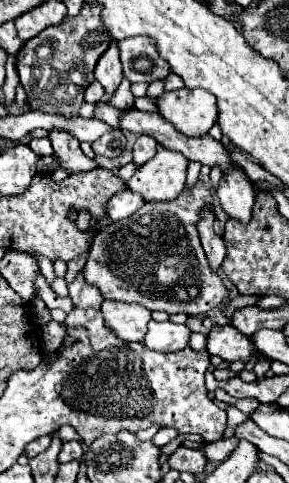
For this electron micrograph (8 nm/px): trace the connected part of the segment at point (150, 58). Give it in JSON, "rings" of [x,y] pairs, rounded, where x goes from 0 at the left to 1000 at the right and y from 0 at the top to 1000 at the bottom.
{"rings":[[[471,75],[408,83],[408,104],[429,157],[450,170],[533,170],[567,166],[588,153],[588,137],[554,120],[519,79]]]}

